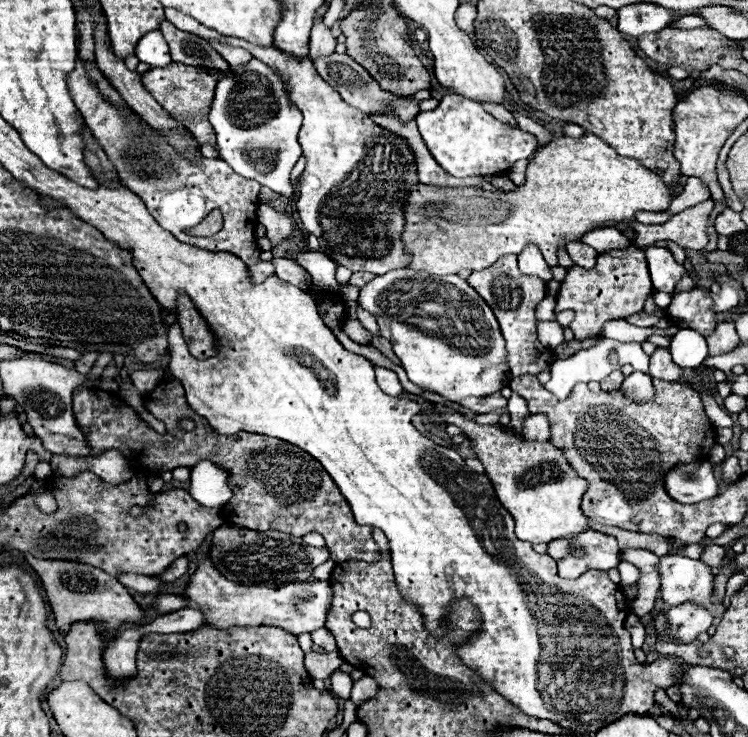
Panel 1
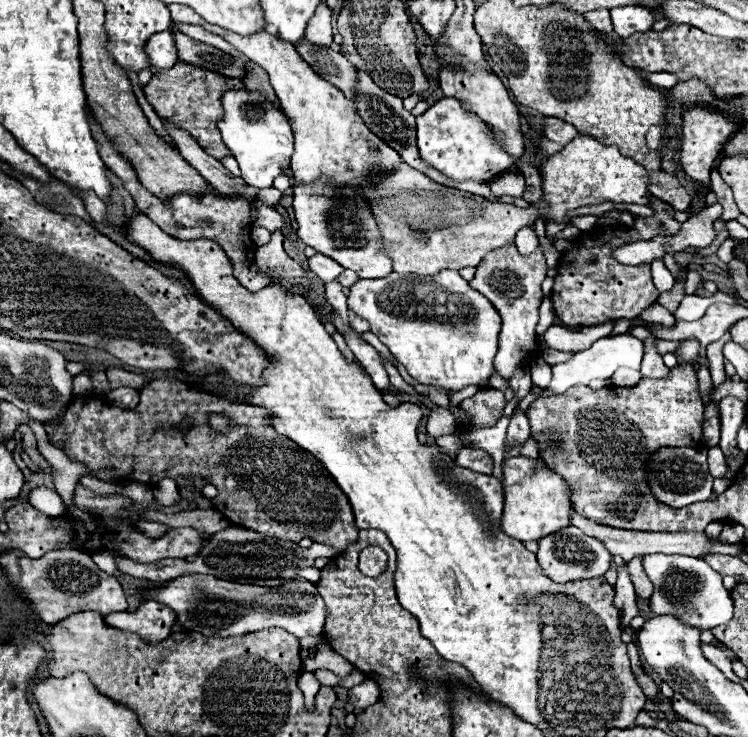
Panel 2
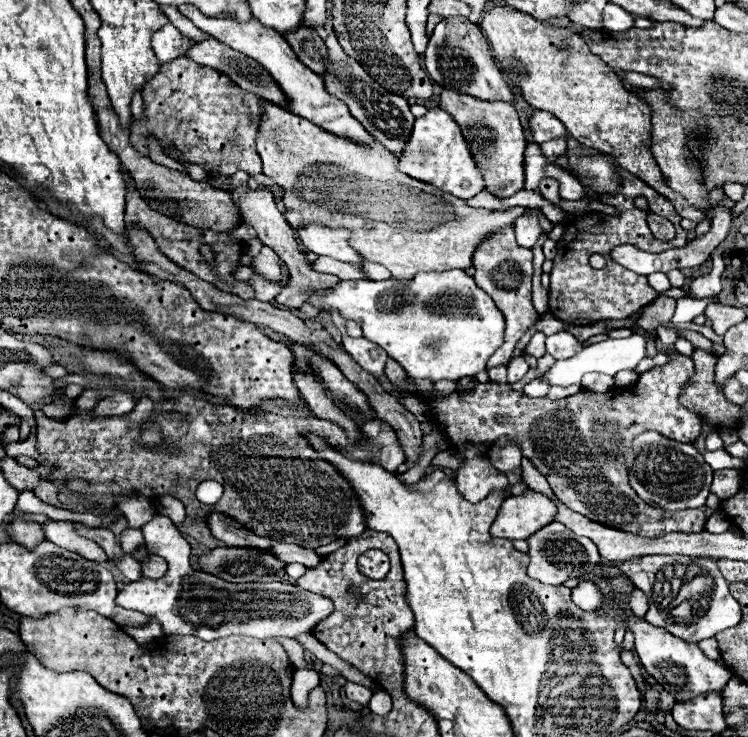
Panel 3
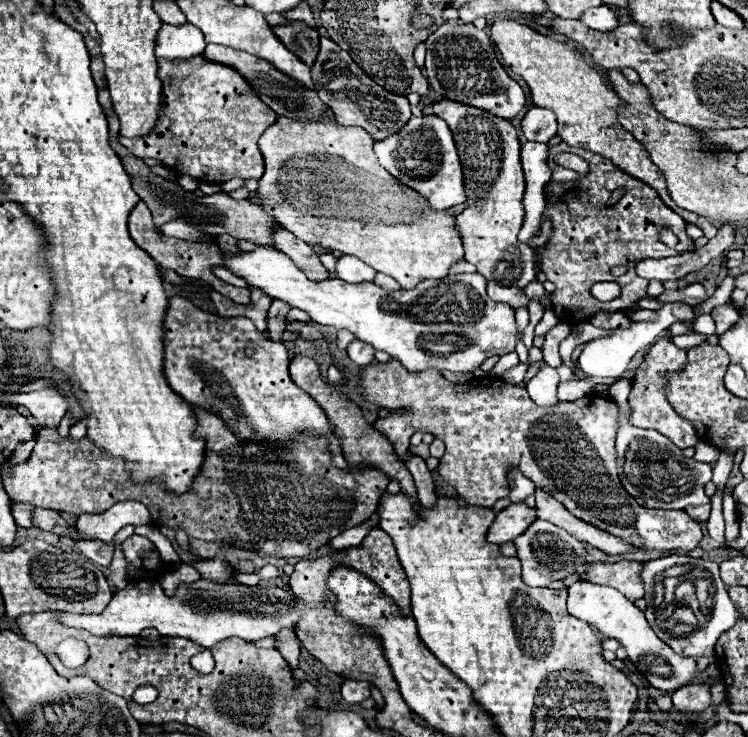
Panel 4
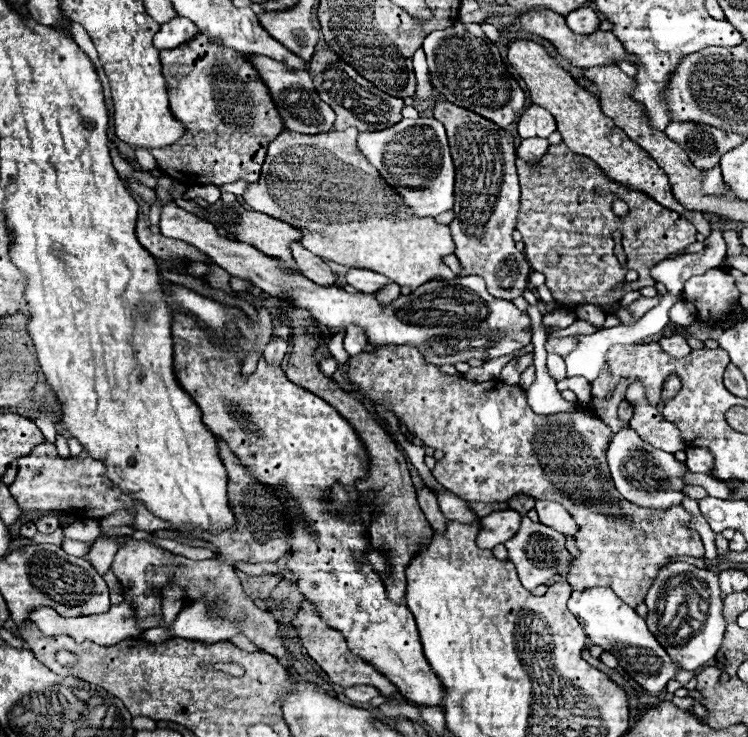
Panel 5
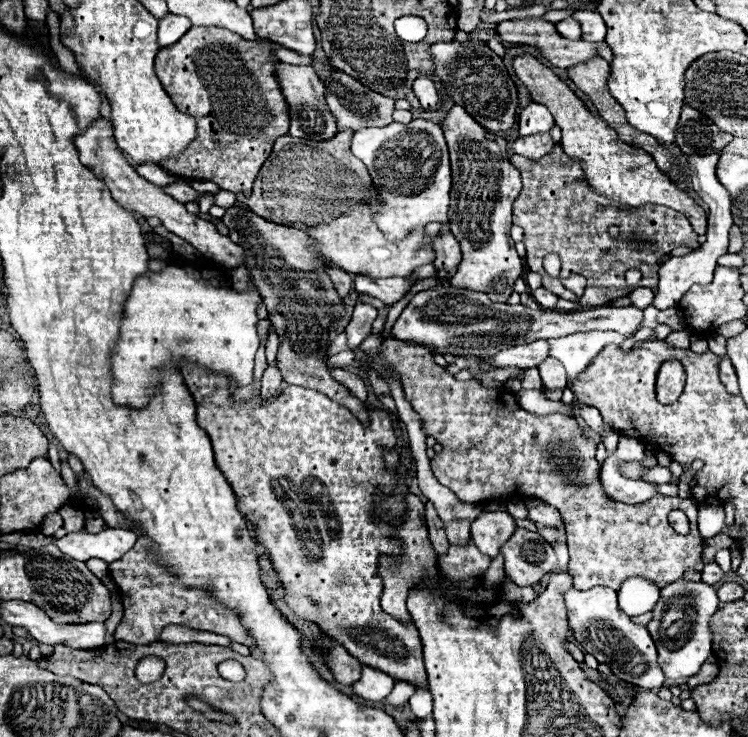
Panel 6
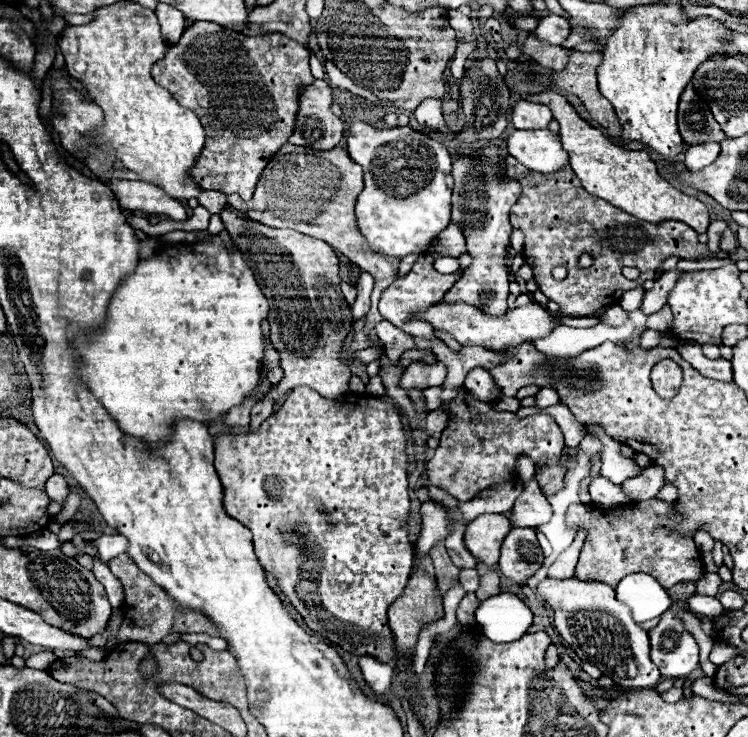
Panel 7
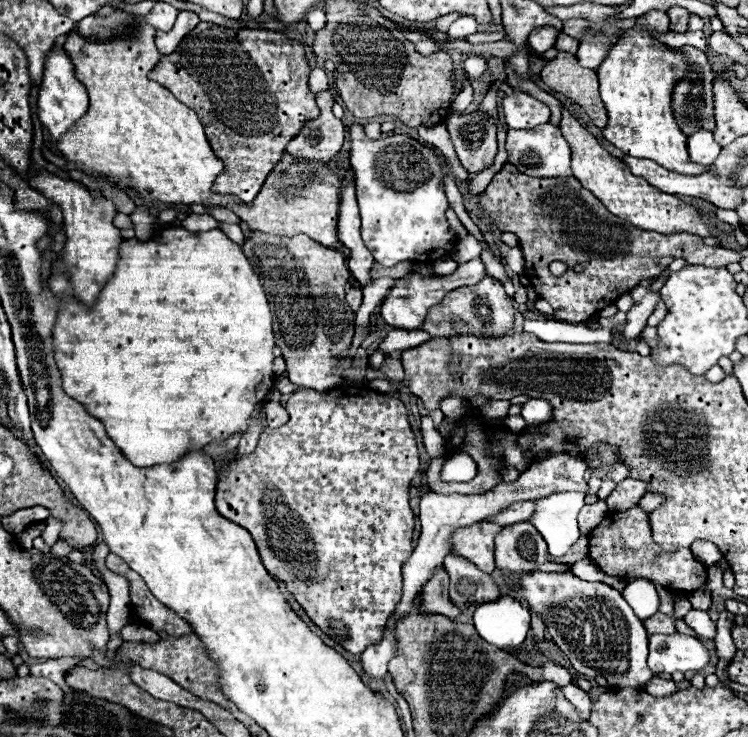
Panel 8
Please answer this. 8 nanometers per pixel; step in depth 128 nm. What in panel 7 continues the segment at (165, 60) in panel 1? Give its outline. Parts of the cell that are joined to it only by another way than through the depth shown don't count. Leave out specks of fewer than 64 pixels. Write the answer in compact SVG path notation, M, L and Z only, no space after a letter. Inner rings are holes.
M160 2L158 8L156 8L156 16L158 16L158 20L160 20L164 40L172 44L178 43L186 27L182 12L169 4L162 4L162 2Z

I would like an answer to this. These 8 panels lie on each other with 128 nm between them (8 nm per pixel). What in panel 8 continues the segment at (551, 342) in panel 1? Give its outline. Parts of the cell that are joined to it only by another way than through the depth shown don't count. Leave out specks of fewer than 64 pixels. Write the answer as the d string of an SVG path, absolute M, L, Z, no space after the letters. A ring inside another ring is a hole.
M530 398L524 406L522 406L522 416L528 424L540 424L552 418L552 408L550 402L544 398Z

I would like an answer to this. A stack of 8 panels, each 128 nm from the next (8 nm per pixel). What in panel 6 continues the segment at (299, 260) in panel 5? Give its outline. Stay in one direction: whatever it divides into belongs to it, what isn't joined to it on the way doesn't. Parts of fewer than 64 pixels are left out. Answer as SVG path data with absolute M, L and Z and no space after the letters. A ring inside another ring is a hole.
M326 268L324 270L328 276L330 276L330 280L334 282L334 288L336 288L336 292L338 292L338 296L340 298L346 298L350 292L352 292L352 278L350 278L350 274L348 272L344 272L344 270L340 270L340 268Z

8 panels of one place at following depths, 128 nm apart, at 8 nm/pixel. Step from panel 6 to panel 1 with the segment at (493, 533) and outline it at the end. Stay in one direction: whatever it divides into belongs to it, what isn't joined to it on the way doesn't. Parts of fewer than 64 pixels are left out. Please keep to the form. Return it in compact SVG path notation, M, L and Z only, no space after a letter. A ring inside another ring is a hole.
M433 404L444 414L446 424L458 426L470 438L472 450L486 468L486 476L496 490L498 500L516 520L516 536L520 540L532 544L548 544L552 540L564 536L578 536L588 530L588 518L580 508L582 496L588 490L588 482L574 472L560 448L550 444L550 440L526 440L508 426L478 424L457 412L449 411L449 407L444 404ZM444 410L447 410L446 413L443 413Z

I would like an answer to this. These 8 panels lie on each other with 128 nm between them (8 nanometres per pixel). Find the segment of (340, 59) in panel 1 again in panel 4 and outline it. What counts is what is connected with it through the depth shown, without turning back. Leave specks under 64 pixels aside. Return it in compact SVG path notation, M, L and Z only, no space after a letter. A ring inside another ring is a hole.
M290 22L286 26L274 26L272 30L286 44L286 48L294 52L304 64L314 64L320 50L318 30L310 28L306 22Z

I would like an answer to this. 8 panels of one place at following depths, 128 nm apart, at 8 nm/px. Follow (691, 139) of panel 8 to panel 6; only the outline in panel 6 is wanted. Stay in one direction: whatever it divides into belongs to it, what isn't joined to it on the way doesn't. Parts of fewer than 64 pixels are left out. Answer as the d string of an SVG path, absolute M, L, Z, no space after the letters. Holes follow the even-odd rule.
M710 154L710 156L692 156L688 158L690 164L690 172L692 172L692 188L696 190L696 194L708 204L710 214L708 214L708 240L694 252L686 254L686 256L674 256L670 260L666 260L660 270L660 282L658 282L658 292L654 296L654 306L660 310L666 308L676 308L678 300L688 292L688 288L692 284L706 284L712 280L714 268L718 266L718 258L722 254L728 252L728 230L732 228L732 214L730 214L730 206L732 206L732 198L726 192L726 188L718 182L716 176L716 164L718 164L718 154Z

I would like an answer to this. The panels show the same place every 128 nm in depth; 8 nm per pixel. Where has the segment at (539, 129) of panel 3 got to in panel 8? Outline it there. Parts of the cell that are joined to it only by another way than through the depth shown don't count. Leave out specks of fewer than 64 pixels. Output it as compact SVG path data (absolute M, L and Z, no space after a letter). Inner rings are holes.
M514 88L514 90L516 90L514 96L504 96L504 100L502 100L504 118L510 128L530 130L530 128L536 128L550 120L550 108L546 104L520 92L518 88Z

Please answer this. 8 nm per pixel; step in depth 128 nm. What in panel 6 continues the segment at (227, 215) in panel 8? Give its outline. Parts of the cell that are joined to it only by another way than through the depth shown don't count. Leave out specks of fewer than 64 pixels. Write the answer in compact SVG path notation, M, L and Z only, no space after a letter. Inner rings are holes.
M172 182L168 186L162 186L162 190L166 194L170 194L172 198L176 198L178 202L186 204L186 202L196 202L198 200L198 192L192 190L186 182ZM220 190L218 194L214 194L214 200L216 200L216 206L228 208L228 206L232 206L236 202L236 194L228 192L228 190Z

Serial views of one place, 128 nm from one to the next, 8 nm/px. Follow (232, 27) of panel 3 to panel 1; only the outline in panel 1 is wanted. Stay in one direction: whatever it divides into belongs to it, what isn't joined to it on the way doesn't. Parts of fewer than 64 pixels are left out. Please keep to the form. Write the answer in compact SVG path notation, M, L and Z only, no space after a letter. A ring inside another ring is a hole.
M166 8L166 20L178 30L196 34L208 42L246 48L254 58L262 60L284 78L292 104L304 114L298 140L306 156L306 170L296 184L296 208L304 228L320 240L320 252L352 272L374 272L380 276L396 268L406 268L412 256L402 242L404 208L408 192L420 184L416 156L408 142L348 106L340 94L318 76L308 58L294 60L274 46L264 48L240 38L222 36L174 8Z

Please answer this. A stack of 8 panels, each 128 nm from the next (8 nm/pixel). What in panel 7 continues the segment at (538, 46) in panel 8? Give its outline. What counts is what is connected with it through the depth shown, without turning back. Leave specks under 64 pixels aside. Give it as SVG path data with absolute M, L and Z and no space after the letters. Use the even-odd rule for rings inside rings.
M556 14L544 16L536 28L536 36L540 40L548 40L548 44L560 46L570 36L570 24L566 18Z

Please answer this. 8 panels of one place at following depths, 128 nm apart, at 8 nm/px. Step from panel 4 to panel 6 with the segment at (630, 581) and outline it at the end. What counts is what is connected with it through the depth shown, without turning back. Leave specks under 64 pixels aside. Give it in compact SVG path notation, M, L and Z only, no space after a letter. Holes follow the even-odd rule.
M386 338L380 346L376 358L364 356L360 368L364 372L374 370L380 378L386 376L386 368L402 384L406 400L412 404L416 414L422 420L422 430L426 436L436 438L442 444L442 451L431 459L431 470L440 484L456 492L462 502L482 502L500 496L522 496L536 498L546 504L552 504L562 512L565 523L567 547L569 551L570 578L576 590L588 590L592 586L606 586L620 590L622 582L628 576L642 576L652 580L656 586L664 586L682 578L686 570L702 570L702 552L705 541L698 534L698 504L690 498L678 496L658 496L644 504L622 504L606 496L600 482L600 464L596 460L596 442L594 438L584 436L584 428L578 422L564 414L554 416L534 416L520 408L516 396L502 388L484 388L476 380L460 382L444 368L440 368L432 352L424 346L412 346L394 338ZM670 510L686 512L690 520L690 534L676 534L668 522Z

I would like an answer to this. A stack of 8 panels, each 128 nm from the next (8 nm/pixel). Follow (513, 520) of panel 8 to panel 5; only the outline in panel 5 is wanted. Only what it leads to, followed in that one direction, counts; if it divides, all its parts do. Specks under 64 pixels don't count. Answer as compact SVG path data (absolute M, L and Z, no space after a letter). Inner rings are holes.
M536 500L536 512L538 512L538 518L542 524L546 524L566 536L574 536L578 532L578 524L558 502Z

